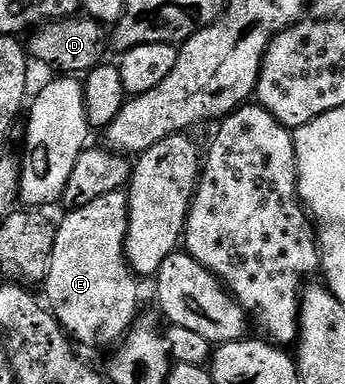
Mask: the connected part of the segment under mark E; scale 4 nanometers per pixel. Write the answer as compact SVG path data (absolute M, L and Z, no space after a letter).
M124 191L103 194L95 198L95 202L87 202L87 206L64 214L66 216L57 224L51 270L43 285L44 299L53 319L78 345L112 349L138 319L139 280L125 257L129 229L128 195Z

